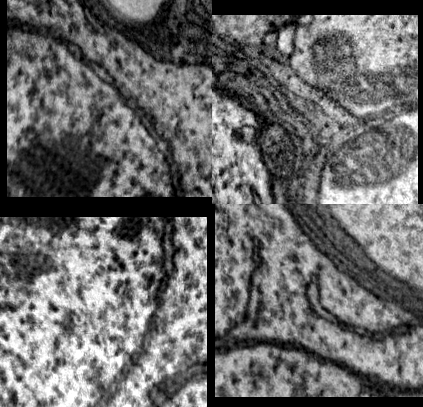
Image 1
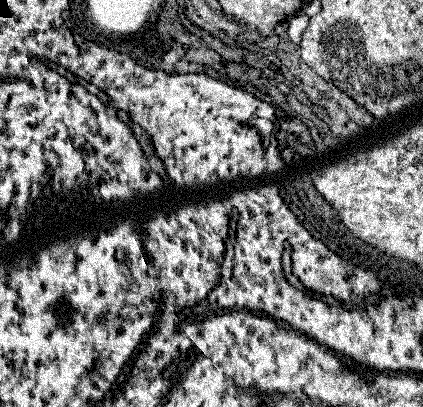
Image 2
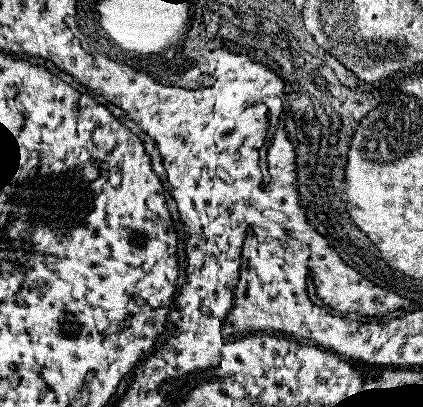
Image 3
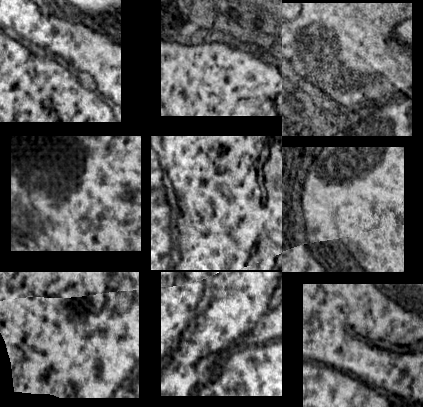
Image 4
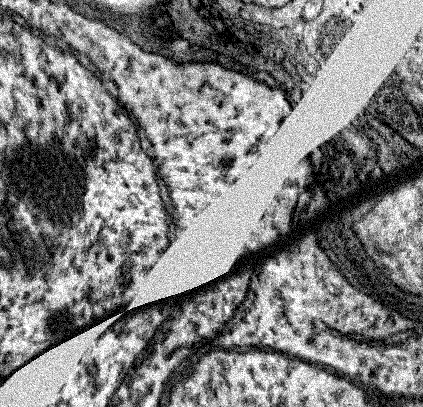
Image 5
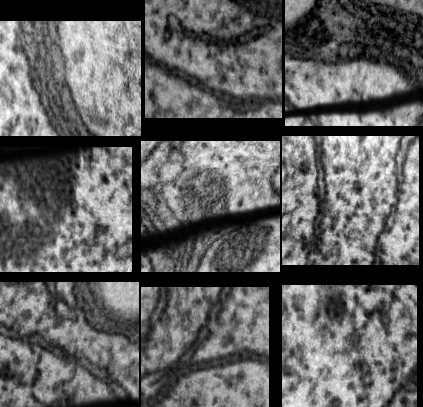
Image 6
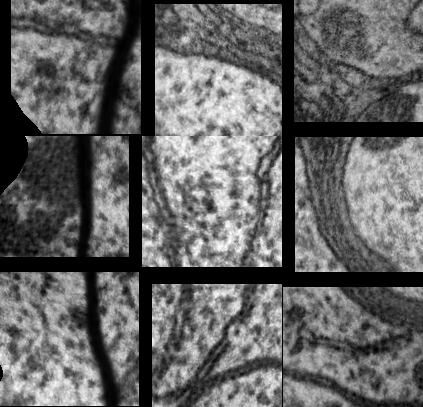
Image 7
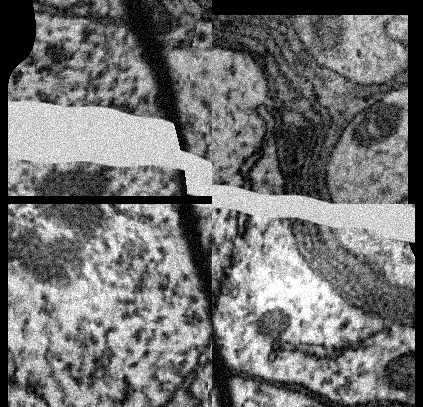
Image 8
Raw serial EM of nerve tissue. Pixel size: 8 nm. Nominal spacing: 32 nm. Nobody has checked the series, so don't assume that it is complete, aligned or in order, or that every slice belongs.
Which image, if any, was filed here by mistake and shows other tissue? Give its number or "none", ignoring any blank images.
none

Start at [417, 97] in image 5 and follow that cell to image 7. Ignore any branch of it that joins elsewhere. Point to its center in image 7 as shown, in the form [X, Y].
[362, 24]

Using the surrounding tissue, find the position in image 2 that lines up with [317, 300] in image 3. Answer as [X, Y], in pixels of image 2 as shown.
[294, 278]

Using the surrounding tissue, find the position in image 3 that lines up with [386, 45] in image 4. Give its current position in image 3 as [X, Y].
[400, 14]

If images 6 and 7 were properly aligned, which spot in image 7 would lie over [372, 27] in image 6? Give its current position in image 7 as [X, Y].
[220, 33]

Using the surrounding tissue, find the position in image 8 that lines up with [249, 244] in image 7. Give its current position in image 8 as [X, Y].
[222, 270]

